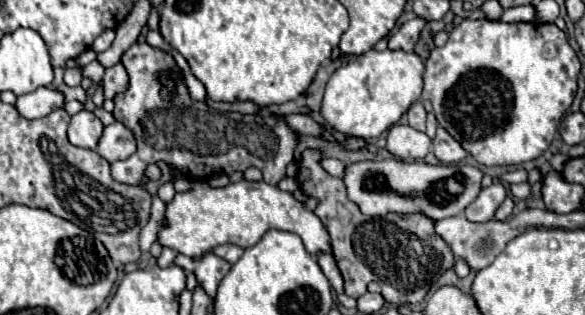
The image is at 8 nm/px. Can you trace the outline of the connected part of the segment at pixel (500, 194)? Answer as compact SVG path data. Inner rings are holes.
M495 182L489 188L483 188L481 194L477 196L477 200L473 204L469 204L469 208L465 208L465 218L471 222L493 220L495 210L505 200L505 196L507 196L507 190L501 182Z

